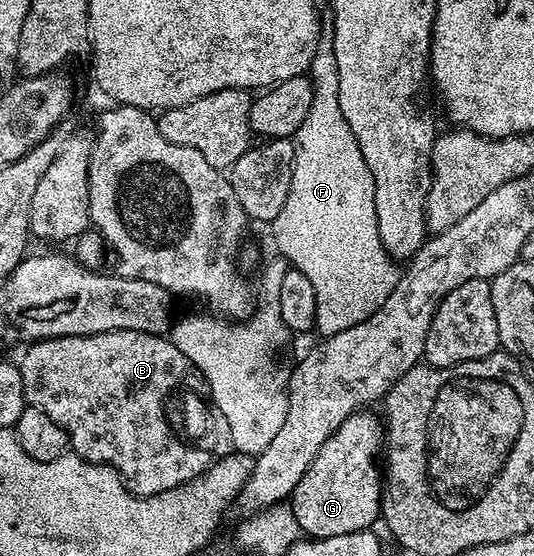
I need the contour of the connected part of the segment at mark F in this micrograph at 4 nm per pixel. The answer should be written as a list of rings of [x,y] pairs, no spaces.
[[[330,32],[320,37],[309,77],[315,89],[313,104],[309,104],[309,116],[305,116],[305,120],[301,120],[295,129],[293,180],[285,196],[285,205],[277,220],[270,223],[269,230],[275,237],[274,249],[283,254],[294,269],[309,276],[309,284],[313,284],[313,293],[317,295],[315,330],[326,336],[345,332],[345,328],[353,328],[353,324],[361,324],[361,320],[373,316],[373,312],[385,304],[389,289],[389,259],[377,232],[373,172],[369,172],[369,164],[365,164],[365,156],[361,156],[361,148],[349,124],[345,124],[345,116],[341,116],[341,100],[337,100],[337,56],[333,52],[333,36]]]

